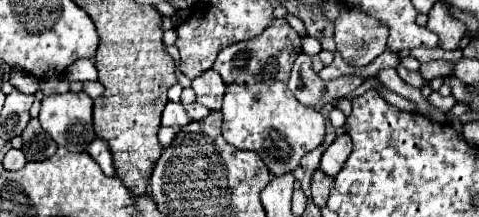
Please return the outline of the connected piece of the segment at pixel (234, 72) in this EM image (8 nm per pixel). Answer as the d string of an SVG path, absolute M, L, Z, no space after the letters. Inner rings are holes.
M273 19L273 23L261 35L249 41L233 43L231 47L219 51L213 69L221 75L225 83L251 85L251 83L275 81L275 79L287 83L291 67L295 63L295 55L299 55L299 51L301 51L301 37L297 35L297 31L285 19Z

